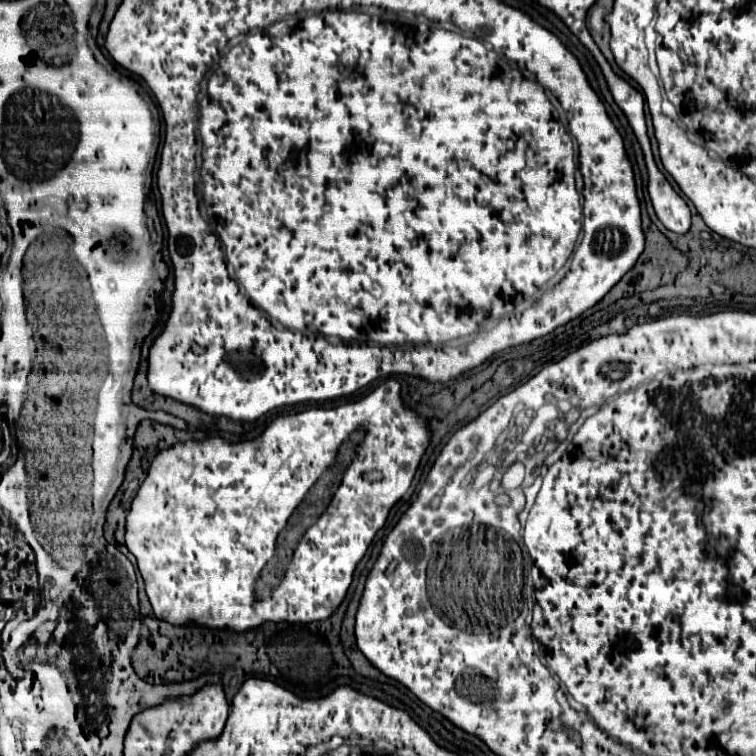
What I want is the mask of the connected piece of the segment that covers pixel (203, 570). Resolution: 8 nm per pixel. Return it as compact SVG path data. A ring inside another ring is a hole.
M388 379L356 403L334 409L316 407L276 417L266 431L252 441L228 443L212 437L206 441L176 443L174 447L160 451L152 461L148 477L140 485L126 519L126 547L138 561L154 615L178 625L194 621L210 629L228 627L234 631L248 631L264 621L310 623L328 619L342 603L352 583L352 573L376 531L384 525L390 507L408 491L428 441L430 431L426 421L402 405L400 383ZM360 431L364 437L354 447L352 461L344 467L328 507L298 541L278 587L258 591L256 581L266 563L274 557L280 531L318 479L336 465L342 445Z

